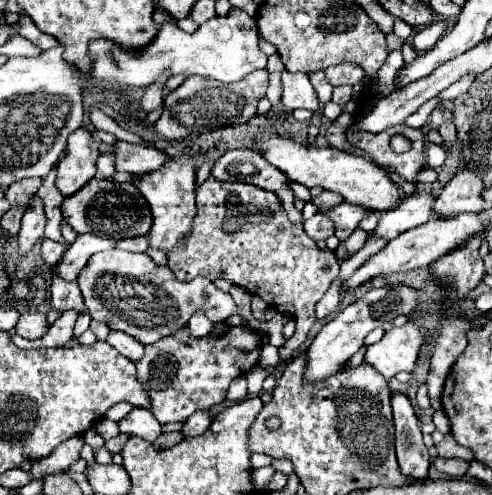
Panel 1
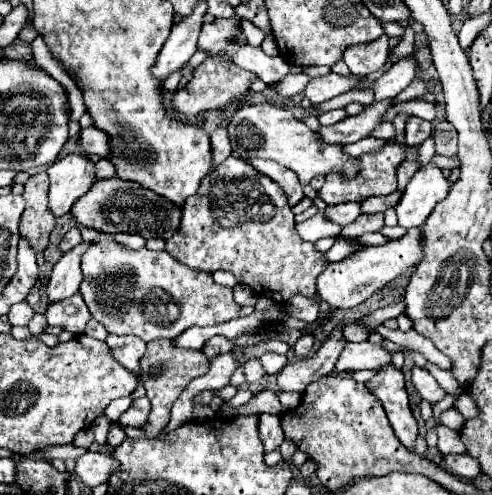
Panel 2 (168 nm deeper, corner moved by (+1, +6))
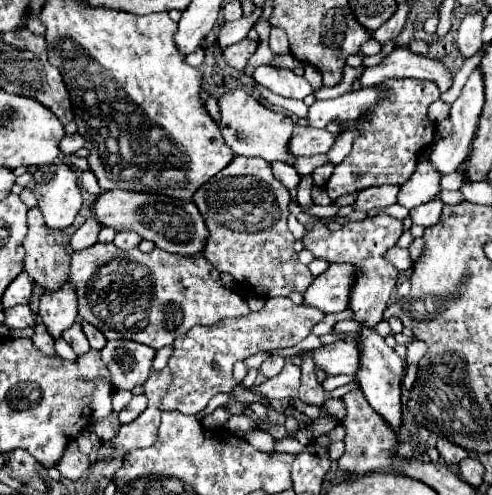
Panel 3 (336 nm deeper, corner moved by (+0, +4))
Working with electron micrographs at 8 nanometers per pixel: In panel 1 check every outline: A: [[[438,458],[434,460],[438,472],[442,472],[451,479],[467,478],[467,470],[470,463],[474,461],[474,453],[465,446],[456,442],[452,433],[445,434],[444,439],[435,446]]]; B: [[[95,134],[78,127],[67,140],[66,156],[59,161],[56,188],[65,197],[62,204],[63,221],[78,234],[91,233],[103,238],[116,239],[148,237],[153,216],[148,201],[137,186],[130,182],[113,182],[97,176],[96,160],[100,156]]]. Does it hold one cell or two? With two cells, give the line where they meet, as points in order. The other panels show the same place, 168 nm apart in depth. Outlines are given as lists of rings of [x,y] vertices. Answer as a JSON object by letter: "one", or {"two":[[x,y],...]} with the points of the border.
{"A":{"two":[[438,456],[457,457],[464,459],[468,463]]},"B":{"two":[[96,176],[92,177],[79,190],[65,198]]}}

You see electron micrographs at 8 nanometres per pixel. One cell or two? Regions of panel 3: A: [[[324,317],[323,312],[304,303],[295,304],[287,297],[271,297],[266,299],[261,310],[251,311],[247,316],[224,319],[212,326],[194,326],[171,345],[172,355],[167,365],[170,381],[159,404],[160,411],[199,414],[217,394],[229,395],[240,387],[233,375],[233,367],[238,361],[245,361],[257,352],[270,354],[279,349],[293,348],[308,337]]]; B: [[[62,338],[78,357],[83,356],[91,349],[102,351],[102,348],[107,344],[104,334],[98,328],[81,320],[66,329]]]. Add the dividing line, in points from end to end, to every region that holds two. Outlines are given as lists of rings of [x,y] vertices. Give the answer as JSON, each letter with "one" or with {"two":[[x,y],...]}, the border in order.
{"A":"one","B":{"two":[[81,321],[81,329],[91,348]]}}

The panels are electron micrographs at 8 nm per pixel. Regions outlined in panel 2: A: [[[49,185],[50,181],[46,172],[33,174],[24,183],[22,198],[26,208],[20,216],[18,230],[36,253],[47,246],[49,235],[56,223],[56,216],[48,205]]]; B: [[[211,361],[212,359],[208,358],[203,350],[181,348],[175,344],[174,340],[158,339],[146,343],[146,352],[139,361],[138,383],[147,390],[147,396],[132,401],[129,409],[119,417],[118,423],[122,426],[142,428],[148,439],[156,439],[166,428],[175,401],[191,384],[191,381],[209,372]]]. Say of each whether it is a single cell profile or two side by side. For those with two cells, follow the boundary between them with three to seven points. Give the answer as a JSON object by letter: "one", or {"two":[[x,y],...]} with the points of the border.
{"A":"one","B":{"two":[[145,397],[149,400],[150,411],[147,421],[142,428]]}}

